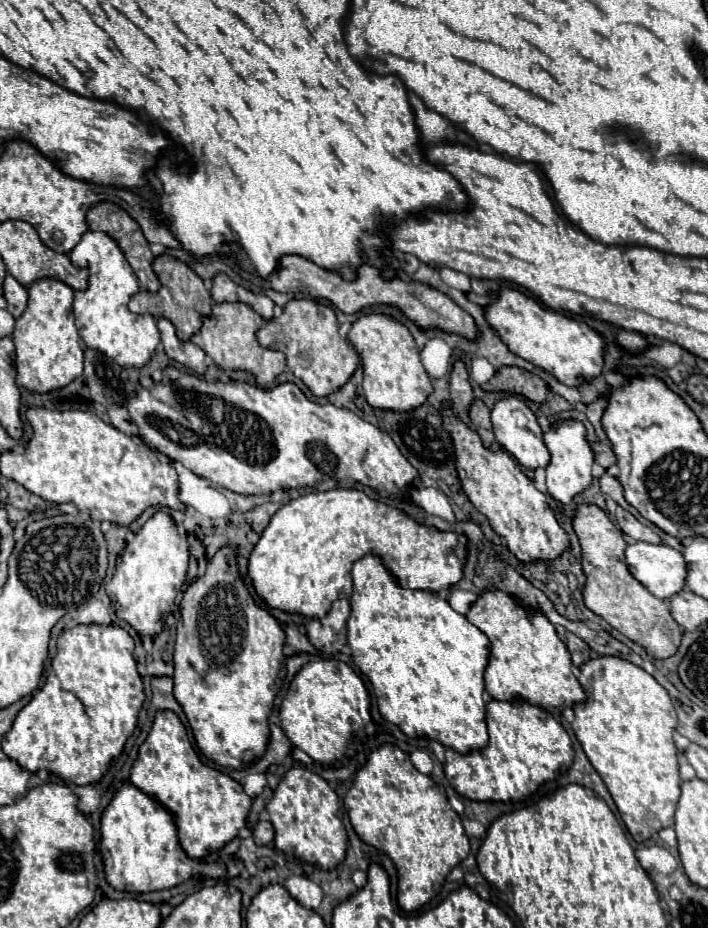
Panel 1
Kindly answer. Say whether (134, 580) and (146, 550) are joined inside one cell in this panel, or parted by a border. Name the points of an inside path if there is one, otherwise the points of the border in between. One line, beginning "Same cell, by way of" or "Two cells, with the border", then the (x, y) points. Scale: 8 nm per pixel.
Same cell, by way of (133, 573)

